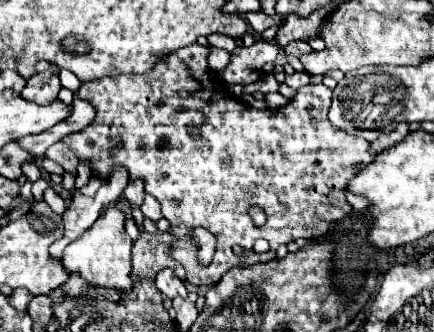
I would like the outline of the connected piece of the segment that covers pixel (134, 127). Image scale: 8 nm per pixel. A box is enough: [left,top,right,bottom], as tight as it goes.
[62,44,408,286]

